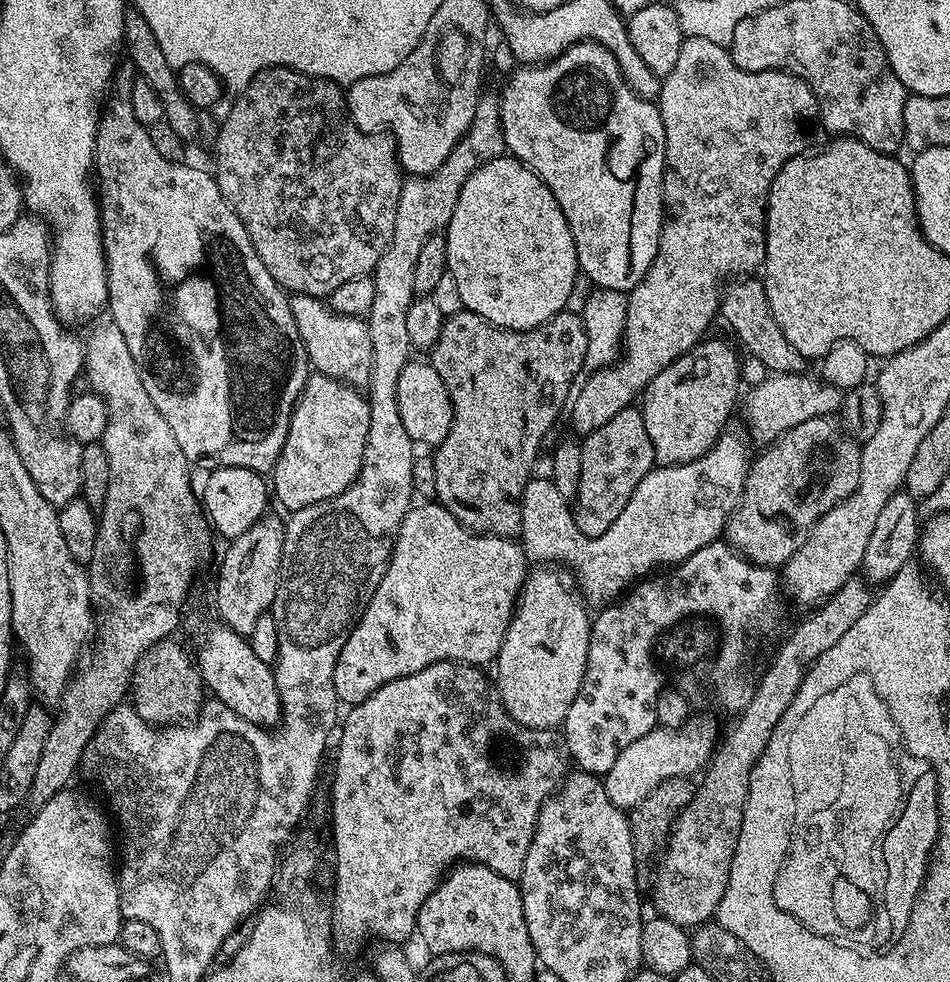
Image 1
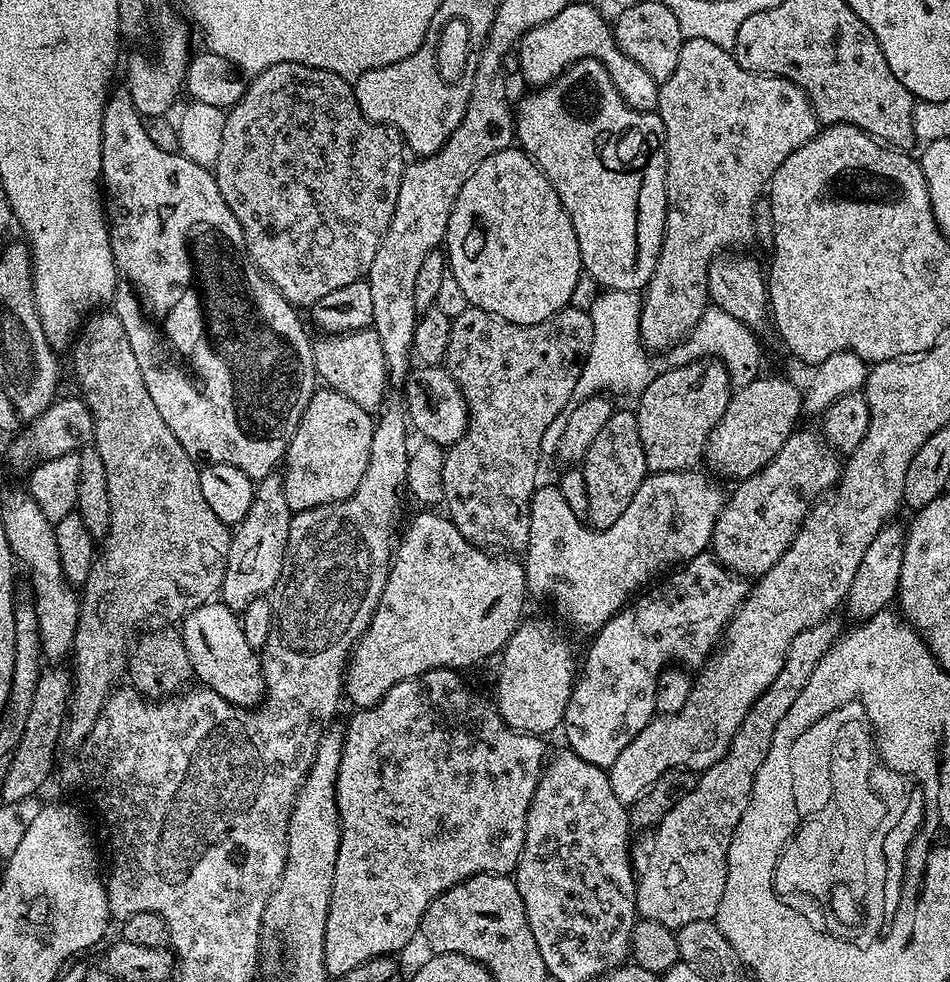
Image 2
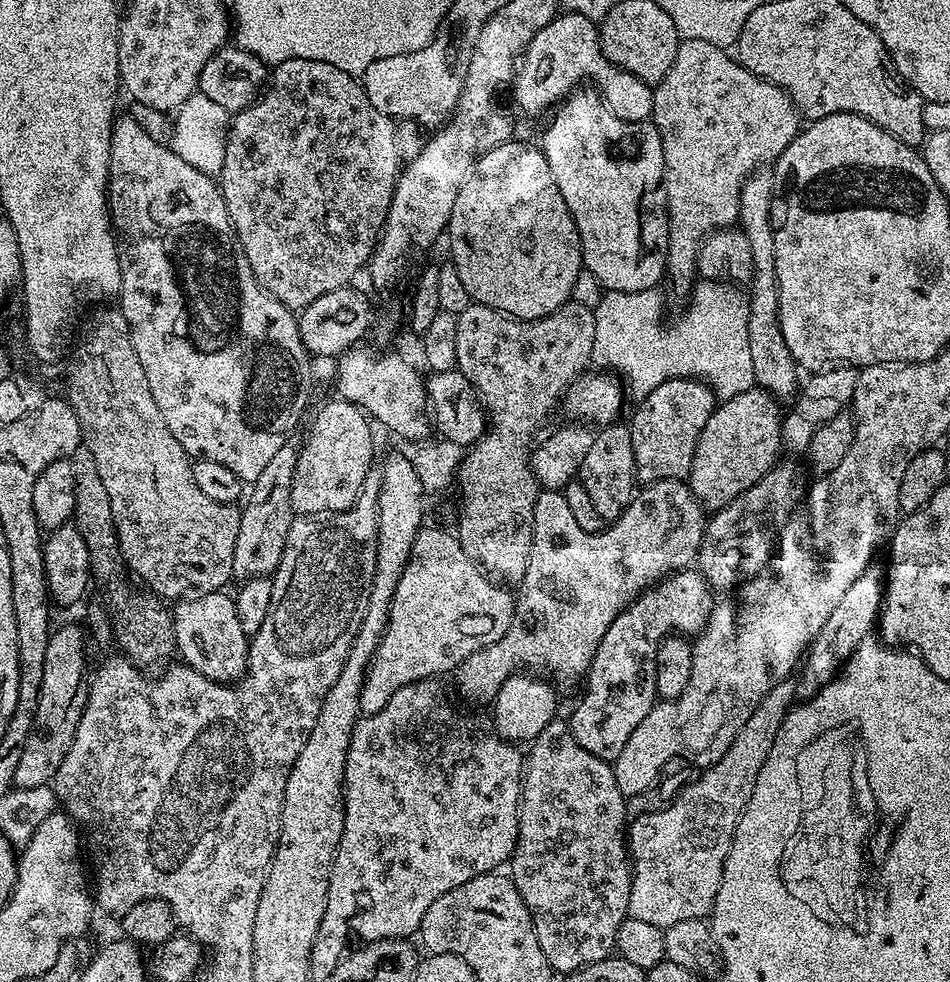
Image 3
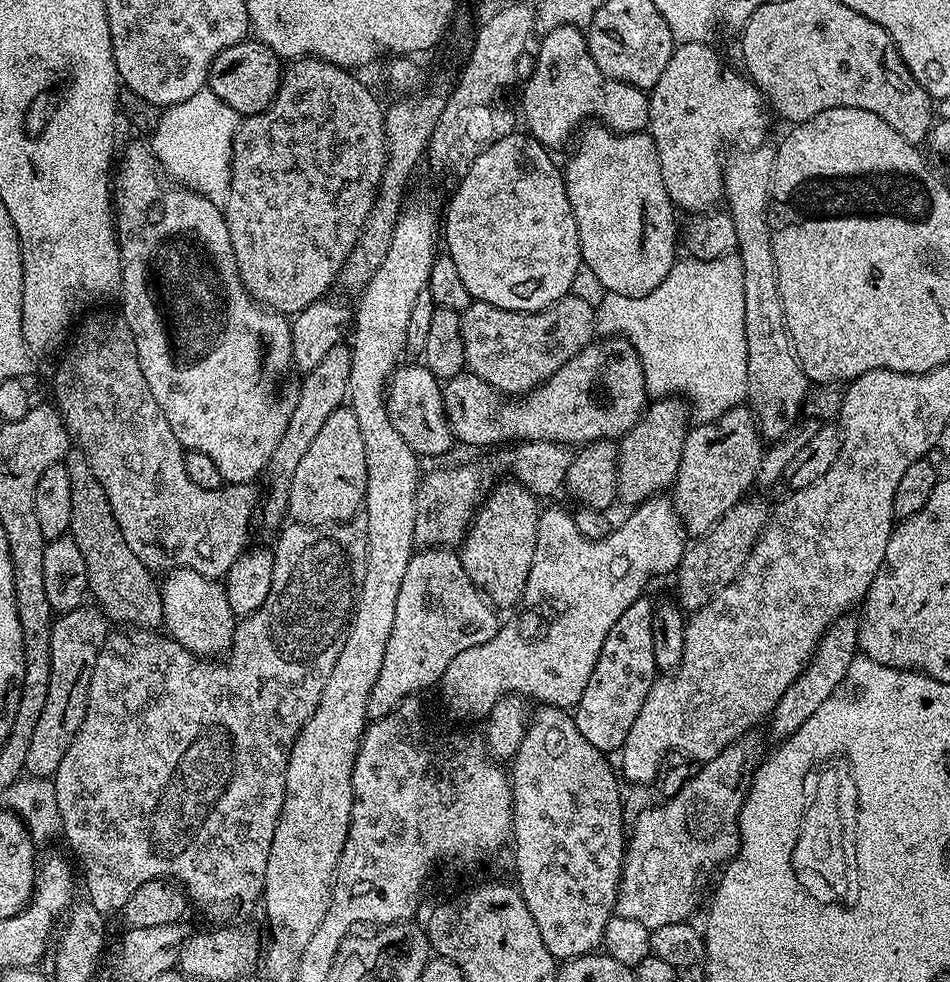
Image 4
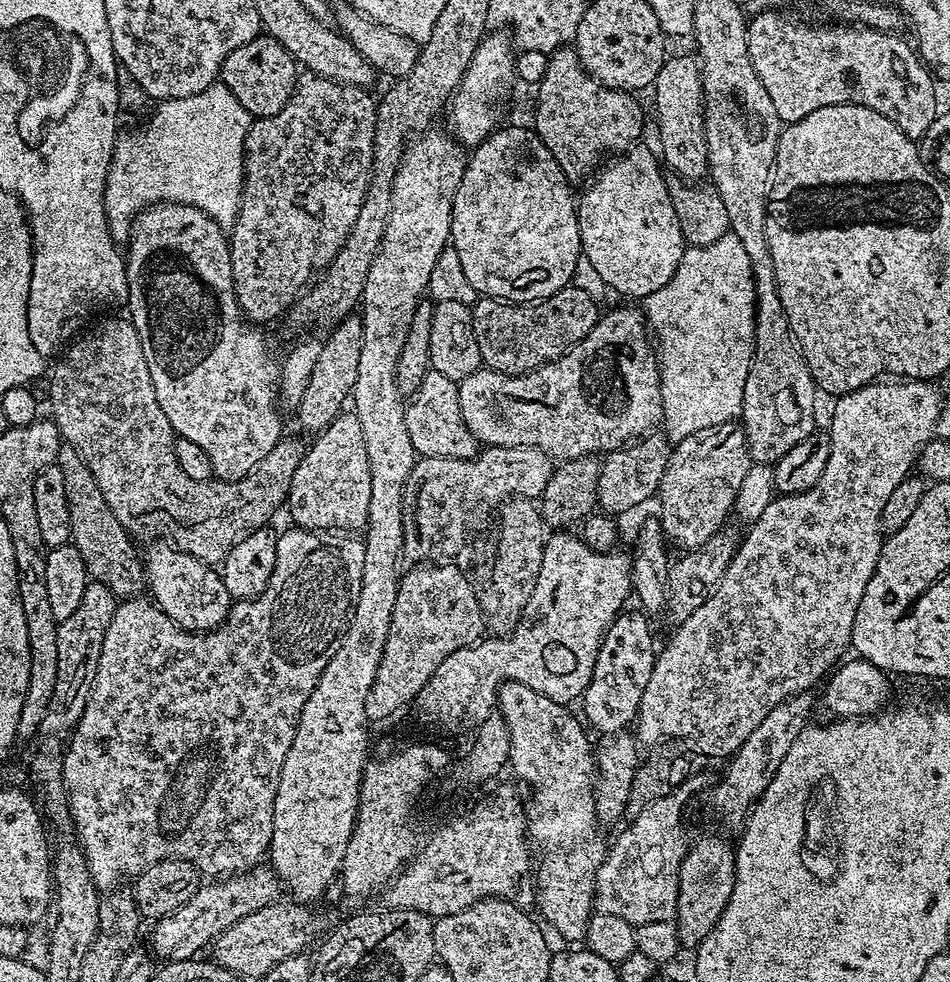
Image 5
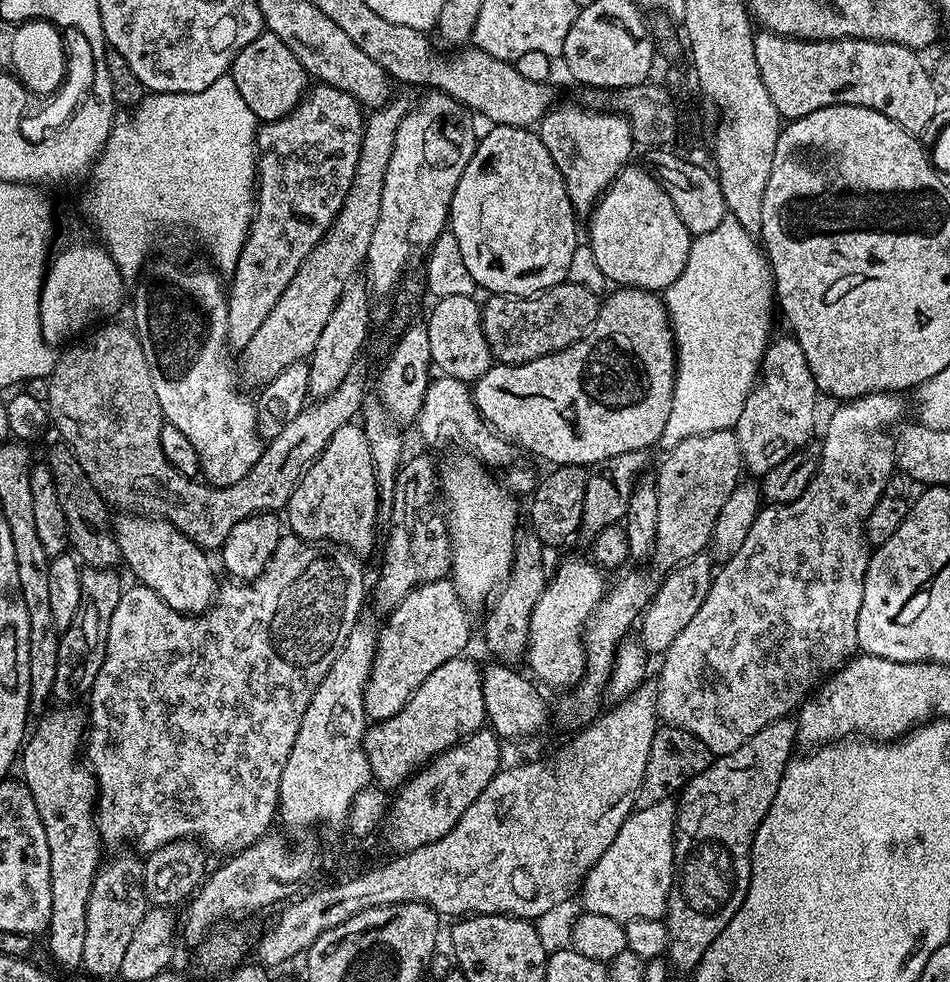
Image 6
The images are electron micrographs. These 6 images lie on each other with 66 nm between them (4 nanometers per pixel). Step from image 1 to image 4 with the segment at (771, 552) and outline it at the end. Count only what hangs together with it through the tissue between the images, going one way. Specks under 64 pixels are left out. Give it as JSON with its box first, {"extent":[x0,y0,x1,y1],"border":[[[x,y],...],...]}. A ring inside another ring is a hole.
{"extent":[674,498,769,610],"border":[[[745,498],[724,515],[718,523],[695,542],[689,543],[680,560],[680,567],[674,573],[676,588],[680,591],[678,604],[684,610],[695,610],[707,604],[717,592],[736,580],[736,576],[744,569],[745,562],[752,548],[760,539],[760,533],[768,524],[769,505],[760,500]]]}

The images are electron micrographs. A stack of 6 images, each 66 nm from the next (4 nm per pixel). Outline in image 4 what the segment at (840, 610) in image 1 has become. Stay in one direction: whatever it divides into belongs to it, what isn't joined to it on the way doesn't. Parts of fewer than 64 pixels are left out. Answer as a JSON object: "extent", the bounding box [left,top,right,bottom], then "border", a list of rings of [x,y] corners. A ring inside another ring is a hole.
{"extent":[615,730,764,930],"border":[[[756,730],[747,732],[739,740],[726,746],[722,754],[701,763],[674,795],[668,797],[663,804],[635,817],[633,824],[636,825],[633,826],[632,832],[630,828],[630,835],[626,840],[615,915],[634,918],[634,922],[642,922],[642,926],[649,930],[658,926],[683,924],[689,919],[688,915],[696,908],[696,895],[700,892],[700,875],[711,868],[719,869],[725,861],[735,856],[740,848],[740,807],[744,805],[750,773],[758,757],[763,755],[761,752],[764,740],[758,733]]]}

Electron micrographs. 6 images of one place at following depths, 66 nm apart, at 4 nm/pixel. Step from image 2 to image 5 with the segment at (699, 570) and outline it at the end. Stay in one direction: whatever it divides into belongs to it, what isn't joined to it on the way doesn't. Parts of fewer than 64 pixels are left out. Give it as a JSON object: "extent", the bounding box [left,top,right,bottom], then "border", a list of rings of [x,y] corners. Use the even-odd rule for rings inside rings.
{"extent":[582,610,657,734],"border":[[[625,610],[612,621],[608,631],[604,634],[604,641],[600,643],[598,658],[594,662],[594,674],[590,678],[590,686],[586,686],[582,697],[584,704],[583,719],[586,721],[589,729],[597,728],[600,734],[620,734],[625,731],[624,728],[633,723],[636,714],[640,710],[642,694],[646,694],[646,682],[650,682],[650,674],[654,670],[657,649],[652,648],[652,628],[648,625],[649,617],[643,611]]]}

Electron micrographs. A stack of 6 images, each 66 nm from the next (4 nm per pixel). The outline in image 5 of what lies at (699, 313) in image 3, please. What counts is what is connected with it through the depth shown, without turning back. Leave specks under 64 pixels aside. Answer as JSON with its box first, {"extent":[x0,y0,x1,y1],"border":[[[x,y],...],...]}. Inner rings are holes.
{"extent":[642,234,756,445],"border":[[[729,234],[718,238],[718,242],[710,242],[710,246],[685,247],[674,278],[670,278],[662,290],[654,290],[654,294],[643,297],[642,311],[660,361],[663,435],[675,445],[682,442],[682,438],[690,438],[690,434],[698,434],[698,430],[733,423],[742,410],[756,333],[756,283],[752,259],[742,242]]]}

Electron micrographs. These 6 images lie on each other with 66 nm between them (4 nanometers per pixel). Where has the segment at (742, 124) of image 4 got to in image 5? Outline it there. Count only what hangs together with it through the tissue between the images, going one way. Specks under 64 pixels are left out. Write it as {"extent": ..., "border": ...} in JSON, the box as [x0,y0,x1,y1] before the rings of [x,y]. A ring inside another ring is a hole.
{"extent":[654,55,709,182],"border":[[[695,55],[665,59],[654,85],[656,92],[656,128],[660,131],[659,155],[685,182],[700,182],[709,171],[708,151],[704,141],[704,82]]]}

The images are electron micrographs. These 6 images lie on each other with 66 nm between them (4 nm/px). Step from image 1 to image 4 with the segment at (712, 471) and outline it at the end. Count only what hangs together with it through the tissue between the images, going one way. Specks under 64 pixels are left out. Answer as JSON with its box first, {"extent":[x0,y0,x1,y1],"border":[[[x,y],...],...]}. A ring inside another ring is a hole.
{"extent":[438,494,686,721],"border":[[[657,494],[635,505],[624,524],[617,523],[604,540],[582,538],[582,534],[578,534],[578,526],[574,526],[569,509],[545,507],[538,522],[530,578],[524,597],[519,602],[521,612],[513,620],[505,619],[490,642],[462,650],[462,654],[458,654],[458,658],[446,666],[438,691],[444,695],[449,710],[460,716],[469,716],[472,720],[483,721],[493,706],[509,694],[519,694],[525,698],[533,696],[541,705],[575,709],[582,698],[582,690],[586,690],[586,682],[590,682],[590,674],[594,674],[594,666],[598,662],[598,654],[602,654],[602,642],[606,642],[610,626],[614,626],[614,622],[618,622],[626,610],[630,610],[634,601],[645,595],[644,587],[651,576],[660,576],[663,572],[672,574],[680,567],[686,547],[686,526],[676,512],[675,503],[666,497]]]}

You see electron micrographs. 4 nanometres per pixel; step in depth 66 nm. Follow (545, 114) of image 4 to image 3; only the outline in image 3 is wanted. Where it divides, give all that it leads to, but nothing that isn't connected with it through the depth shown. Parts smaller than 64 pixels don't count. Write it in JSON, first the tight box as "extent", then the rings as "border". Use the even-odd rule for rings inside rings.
{"extent":[514,11,654,122],"border":[[[561,11],[545,28],[536,32],[523,55],[525,68],[514,76],[514,104],[516,100],[515,107],[520,107],[528,116],[540,116],[547,108],[548,111],[555,109],[569,92],[585,82],[594,82],[618,118],[638,122],[652,115],[654,98],[650,85],[630,74],[630,70],[622,70],[606,59],[600,45],[598,24],[580,13]]]}

